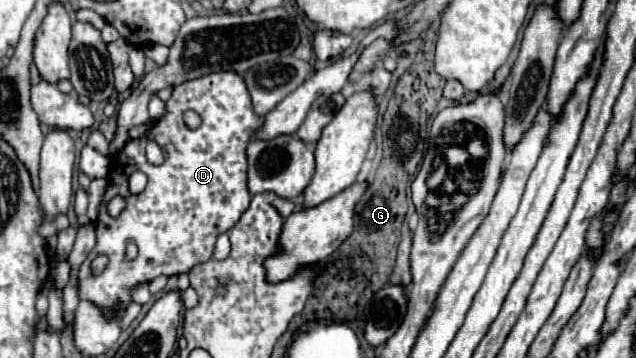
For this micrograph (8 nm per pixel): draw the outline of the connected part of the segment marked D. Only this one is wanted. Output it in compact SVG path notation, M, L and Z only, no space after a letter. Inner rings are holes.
M229 70L229 72L213 72L189 82L183 82L173 88L171 98L165 104L165 114L153 122L147 136L129 140L117 154L111 156L109 166L109 184L107 192L103 196L103 202L99 206L99 218L97 218L97 244L89 252L89 258L79 266L77 272L77 288L79 298L95 304L107 320L115 320L121 310L125 310L133 298L135 286L149 284L157 276L177 276L183 272L189 272L195 264L207 262L213 256L213 246L219 234L233 228L233 224L241 218L241 214L249 208L251 194L247 190L247 144L251 138L255 138L257 130L261 128L263 118L257 116L253 110L253 102L249 98L249 88L245 86L245 80L241 74ZM185 110L195 110L201 116L199 128L189 128L183 120ZM149 140L155 140L165 156L165 162L161 166L153 166L145 158L145 146ZM141 170L147 174L149 182L141 194L129 194L129 176L131 172ZM123 194L127 198L127 208L121 212L119 218L111 218L107 214L107 202L115 196ZM125 240L135 240L139 246L139 256L131 262L123 260L125 254ZM97 254L109 256L109 266L105 272L91 276L89 264Z

